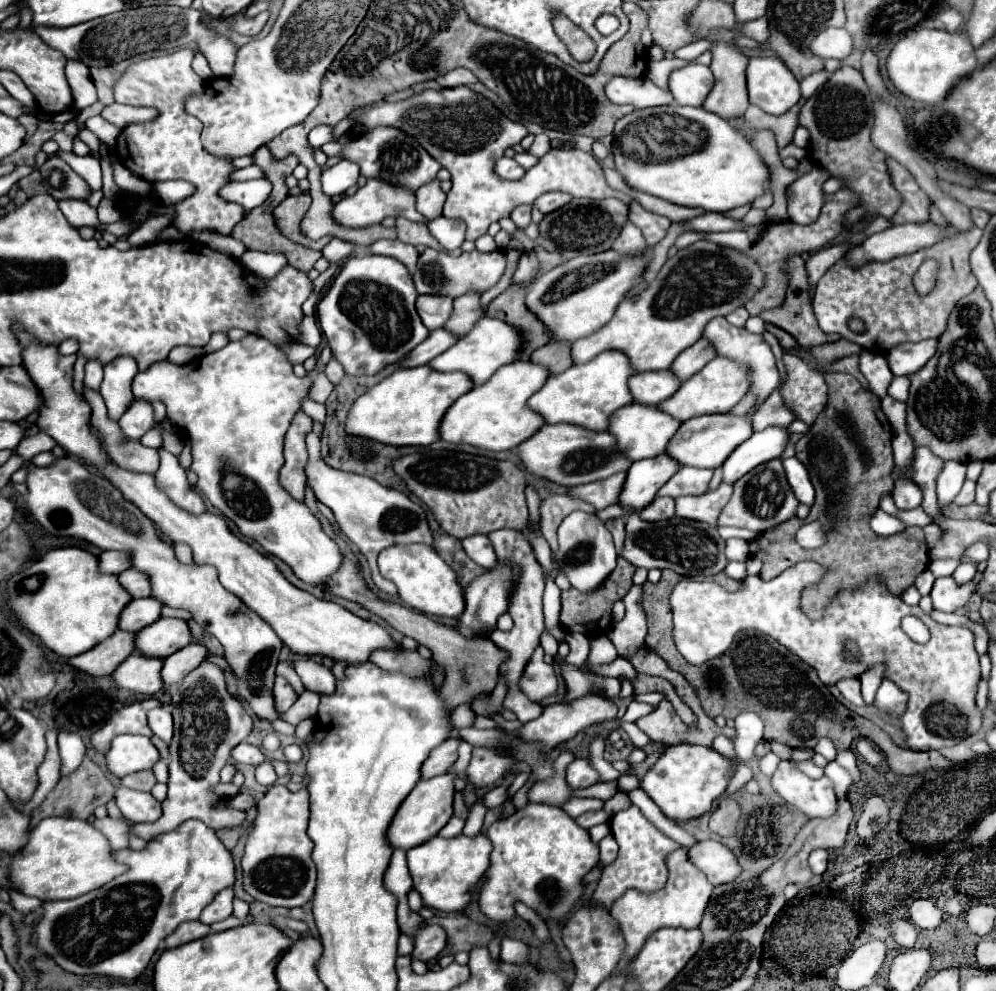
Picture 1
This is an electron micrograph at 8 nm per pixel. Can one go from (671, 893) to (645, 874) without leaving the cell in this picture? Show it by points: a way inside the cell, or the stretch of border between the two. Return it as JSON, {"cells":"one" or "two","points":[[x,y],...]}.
{"cells":"two","points":[[608,910],[630,888],[647,893],[663,888],[668,877],[668,869],[665,863],[666,856],[680,847]]}

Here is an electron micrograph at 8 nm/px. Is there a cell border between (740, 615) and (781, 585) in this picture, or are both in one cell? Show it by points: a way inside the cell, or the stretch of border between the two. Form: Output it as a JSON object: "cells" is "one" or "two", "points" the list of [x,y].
{"cells":"one","points":[[743,606]]}

